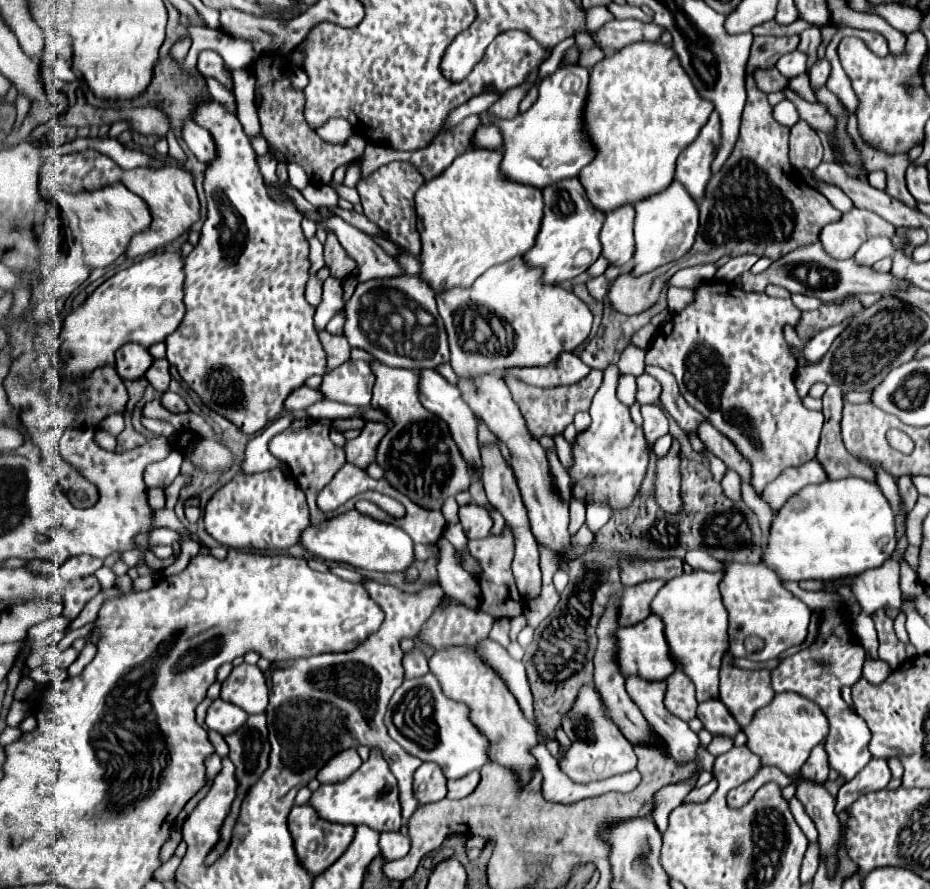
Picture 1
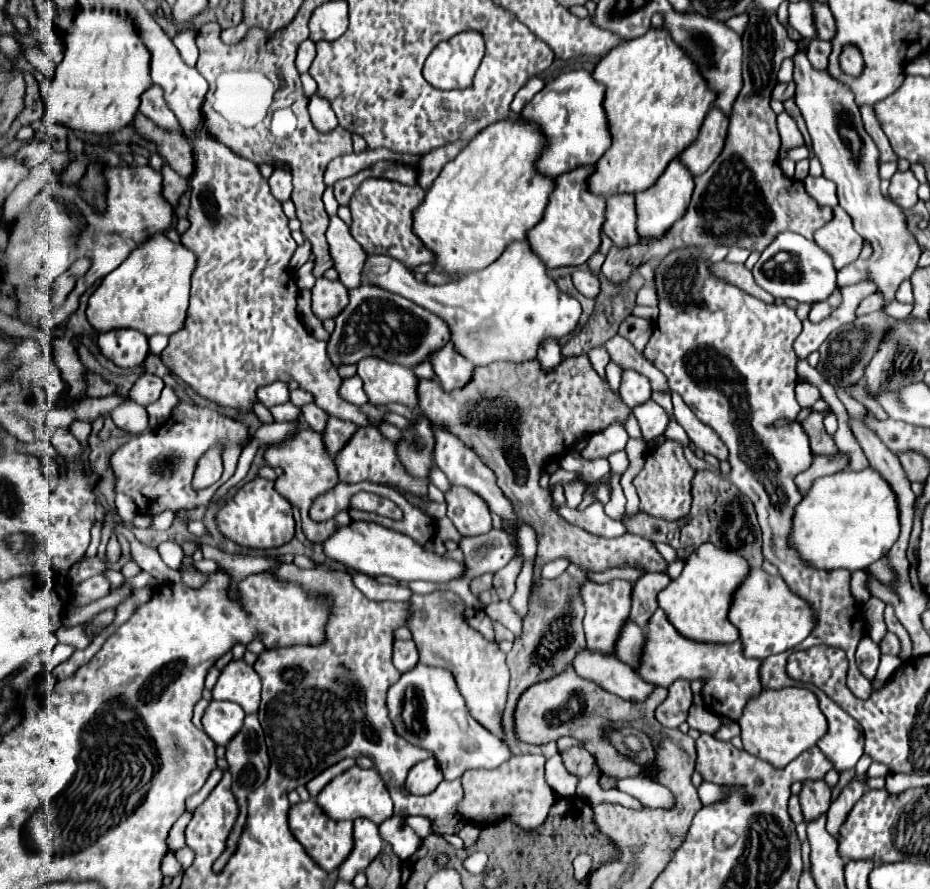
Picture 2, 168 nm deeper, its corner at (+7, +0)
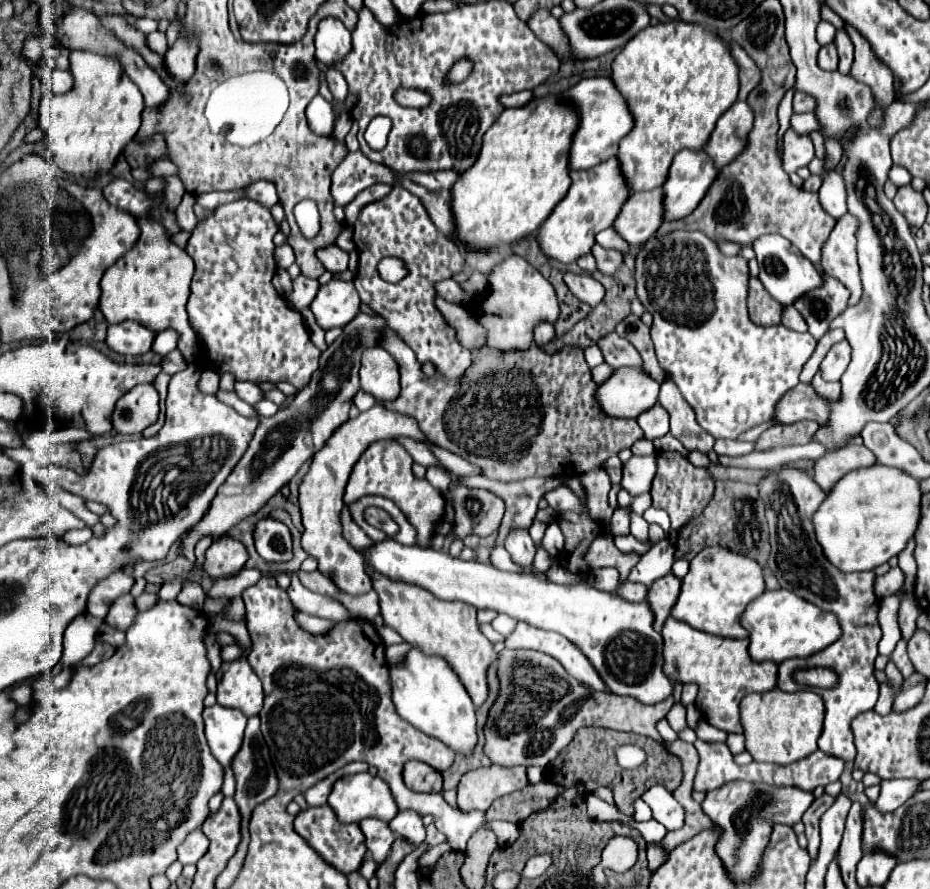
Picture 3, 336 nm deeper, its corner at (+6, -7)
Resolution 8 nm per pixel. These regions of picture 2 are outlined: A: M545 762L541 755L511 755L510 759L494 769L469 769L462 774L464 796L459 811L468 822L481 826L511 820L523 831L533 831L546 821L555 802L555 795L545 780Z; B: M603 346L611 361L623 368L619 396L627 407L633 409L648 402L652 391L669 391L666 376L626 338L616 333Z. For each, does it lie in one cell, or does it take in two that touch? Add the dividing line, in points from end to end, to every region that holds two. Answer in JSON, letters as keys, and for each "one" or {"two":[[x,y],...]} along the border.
{"A":"one","B":{"two":[[623,369],[634,369],[644,375],[649,380],[650,387],[653,390]]}}

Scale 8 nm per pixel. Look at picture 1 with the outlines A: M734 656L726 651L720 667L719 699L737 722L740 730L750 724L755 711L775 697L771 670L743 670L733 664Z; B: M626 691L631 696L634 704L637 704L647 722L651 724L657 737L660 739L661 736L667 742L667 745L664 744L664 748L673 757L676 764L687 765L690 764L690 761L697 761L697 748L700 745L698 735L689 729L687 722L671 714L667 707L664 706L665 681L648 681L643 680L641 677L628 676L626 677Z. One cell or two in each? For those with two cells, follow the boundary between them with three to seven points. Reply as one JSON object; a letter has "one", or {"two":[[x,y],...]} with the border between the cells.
{"A":"one","B":"one"}

